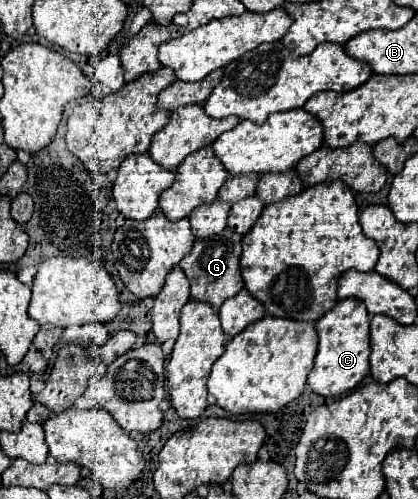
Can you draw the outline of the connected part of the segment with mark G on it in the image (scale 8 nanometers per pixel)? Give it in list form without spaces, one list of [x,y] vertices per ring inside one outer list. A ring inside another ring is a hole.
[[[230,228],[212,238],[194,242],[192,252],[180,262],[180,268],[190,280],[190,298],[196,302],[208,302],[214,306],[214,310],[218,310],[224,300],[236,296],[244,288],[240,276],[240,252],[242,252],[242,236],[234,234]]]

